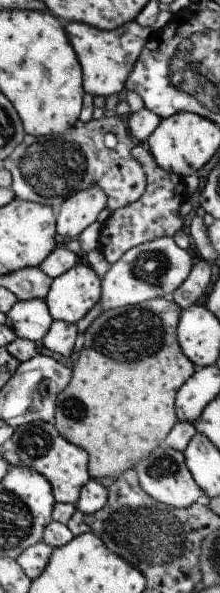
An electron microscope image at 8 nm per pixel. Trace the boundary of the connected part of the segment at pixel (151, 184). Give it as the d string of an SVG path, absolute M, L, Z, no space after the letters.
M140 143L135 144L131 153L142 165L146 185L139 199L126 207L111 211L108 219L100 227L97 249L110 265L132 247L160 239L160 237L172 237L176 231L183 229L183 217L179 214L179 208L187 199L184 179L157 167L150 153L143 149Z

